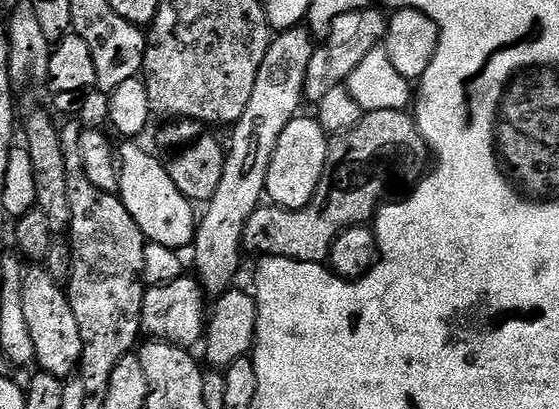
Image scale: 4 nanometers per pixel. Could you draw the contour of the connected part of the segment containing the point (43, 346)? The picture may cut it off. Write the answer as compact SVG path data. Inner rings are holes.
M31 269L24 273L21 296L24 297L25 322L29 324L29 331L32 333L33 348L35 349L34 361L42 373L52 374L61 380L70 379L74 375L71 373L80 369L83 360L83 345L81 344L81 332L77 328L77 316L73 316L73 308L67 299L66 289L60 283L55 282L53 276L49 276L47 269Z

